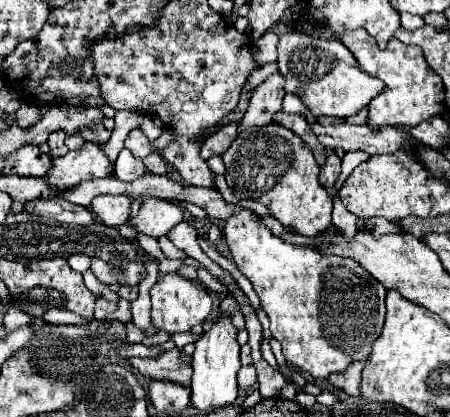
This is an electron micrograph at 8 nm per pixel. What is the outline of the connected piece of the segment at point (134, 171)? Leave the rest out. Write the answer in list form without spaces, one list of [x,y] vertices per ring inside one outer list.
[[[121,150],[117,162],[115,162],[115,178],[123,180],[123,182],[133,182],[139,176],[145,174],[145,164],[141,158],[133,156],[131,150]]]

